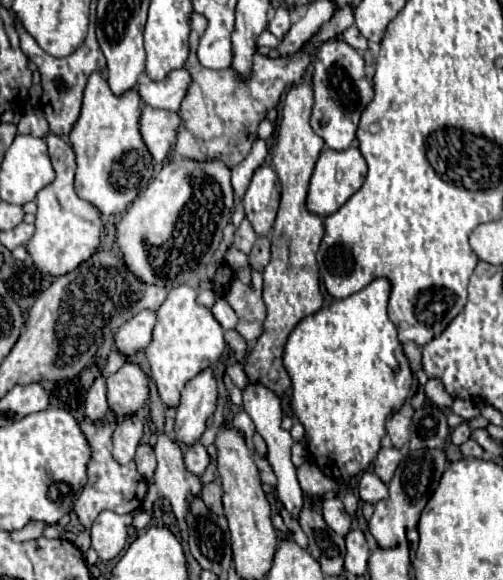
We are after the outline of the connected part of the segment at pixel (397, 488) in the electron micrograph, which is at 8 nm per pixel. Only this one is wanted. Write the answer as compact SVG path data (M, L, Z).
M416 450L416 452L410 452L400 462L400 466L396 468L394 478L388 484L388 490L390 490L388 500L378 502L374 506L372 518L368 520L368 530L370 530L370 534L374 536L374 540L380 548L394 548L396 544L407 540L406 523L408 519L412 518L414 520L416 518L416 525L418 525L420 514L422 514L426 502L430 500L432 492L436 490L444 470L446 470L446 458L444 458L442 450Z

